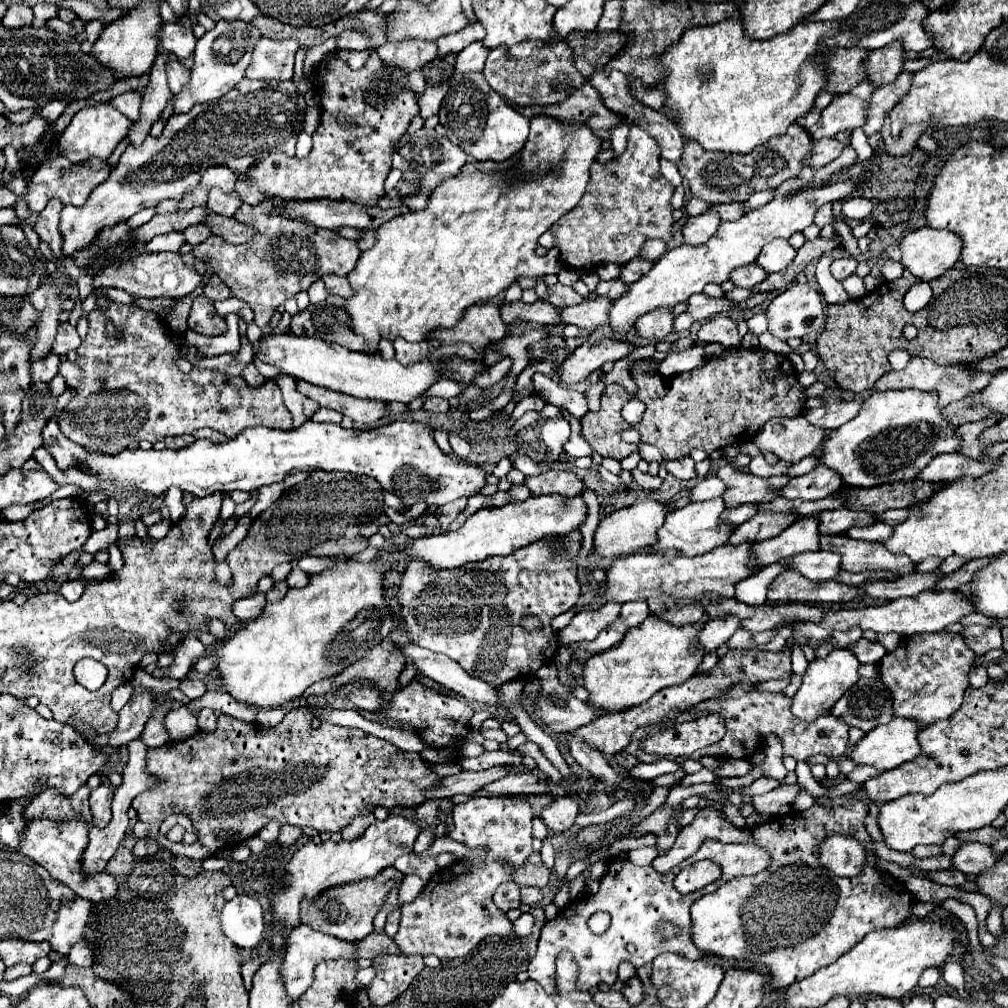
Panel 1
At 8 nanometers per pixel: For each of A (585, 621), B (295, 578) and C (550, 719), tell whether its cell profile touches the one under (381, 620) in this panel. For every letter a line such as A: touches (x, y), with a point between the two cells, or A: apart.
A: apart
B: touches (301, 586)
C: apart

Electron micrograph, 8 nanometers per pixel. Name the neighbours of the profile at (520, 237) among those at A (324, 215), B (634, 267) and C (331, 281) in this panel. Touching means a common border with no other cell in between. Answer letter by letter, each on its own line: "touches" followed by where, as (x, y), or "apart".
A: touches (393, 216)
B: apart
C: touches (351, 287)

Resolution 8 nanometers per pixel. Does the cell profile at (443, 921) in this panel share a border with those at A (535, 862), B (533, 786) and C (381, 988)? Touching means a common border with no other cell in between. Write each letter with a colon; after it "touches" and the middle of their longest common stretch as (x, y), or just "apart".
A: touches (521, 866)
B: touches (504, 795)
C: touches (413, 954)

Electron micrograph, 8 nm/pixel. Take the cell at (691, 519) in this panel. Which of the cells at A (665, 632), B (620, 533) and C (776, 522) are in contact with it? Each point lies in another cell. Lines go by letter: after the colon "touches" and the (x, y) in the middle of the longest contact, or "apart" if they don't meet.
A: apart
B: touches (659, 528)
C: touches (731, 534)

